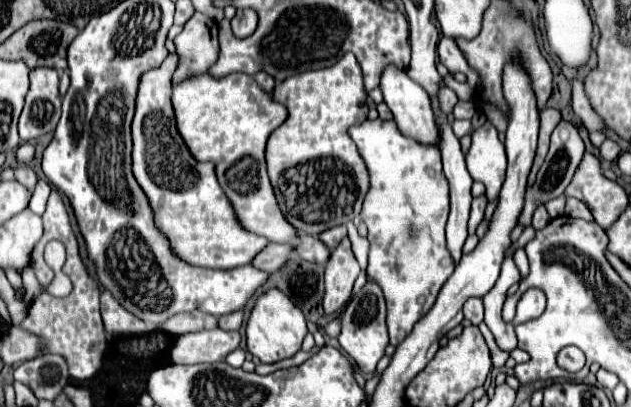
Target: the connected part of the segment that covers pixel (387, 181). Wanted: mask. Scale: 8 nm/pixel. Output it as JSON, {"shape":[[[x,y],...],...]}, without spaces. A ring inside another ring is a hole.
{"shape":[[[365,120],[357,126],[351,126],[349,136],[355,142],[361,158],[365,160],[371,180],[361,208],[361,218],[367,224],[367,240],[371,244],[367,274],[383,288],[387,300],[389,342],[397,346],[411,334],[415,322],[431,310],[441,286],[455,270],[455,262],[445,246],[445,222],[449,216],[449,182],[443,174],[441,154],[437,146],[421,144],[417,140],[411,140],[409,136],[403,136],[393,120]]]}

